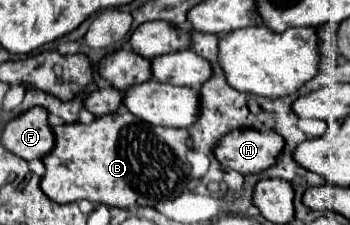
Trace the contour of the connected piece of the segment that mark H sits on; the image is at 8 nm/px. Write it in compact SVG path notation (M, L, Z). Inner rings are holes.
M241 128L227 132L215 146L213 154L225 170L255 174L273 164L283 150L283 138L273 130Z

